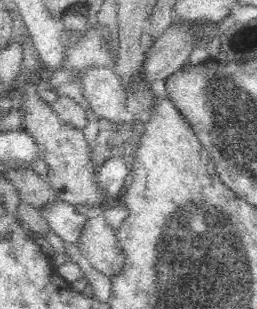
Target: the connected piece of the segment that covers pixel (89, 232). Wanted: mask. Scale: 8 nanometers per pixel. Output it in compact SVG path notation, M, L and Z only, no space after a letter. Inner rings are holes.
M106 218L88 219L81 230L78 248L94 269L112 277L124 267L124 250L118 248L117 228L108 224Z

